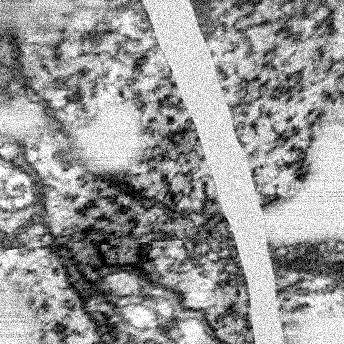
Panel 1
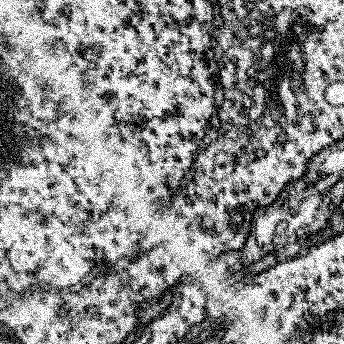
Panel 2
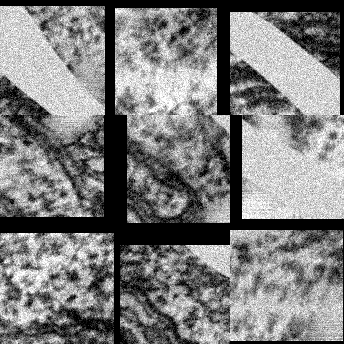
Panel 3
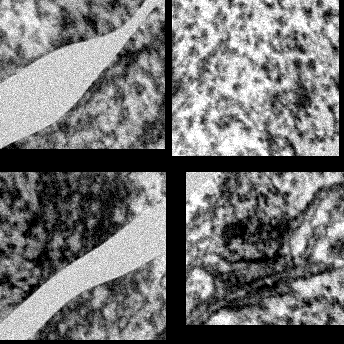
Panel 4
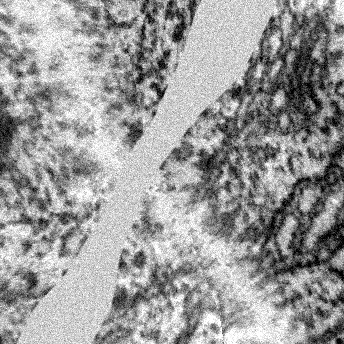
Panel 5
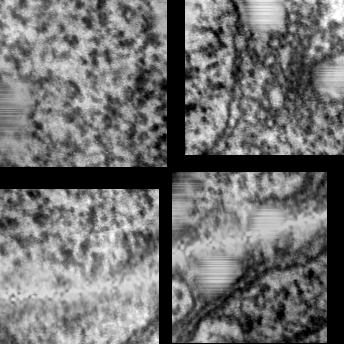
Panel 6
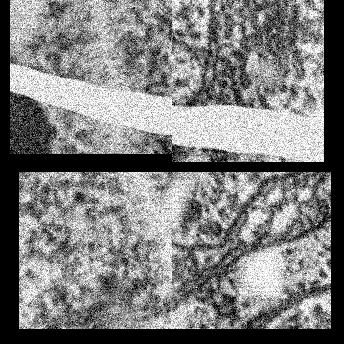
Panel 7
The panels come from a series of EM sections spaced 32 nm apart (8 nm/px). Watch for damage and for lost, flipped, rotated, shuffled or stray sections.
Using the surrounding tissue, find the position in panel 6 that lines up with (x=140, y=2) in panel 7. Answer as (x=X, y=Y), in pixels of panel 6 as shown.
(x=118, y=62)

